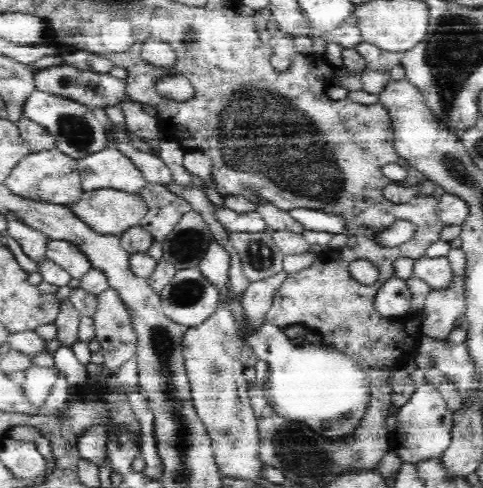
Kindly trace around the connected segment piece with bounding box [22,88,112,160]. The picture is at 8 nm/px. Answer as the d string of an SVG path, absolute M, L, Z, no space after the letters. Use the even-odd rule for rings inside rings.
M35 88L28 100L24 102L22 116L44 126L56 140L57 150L74 160L101 152L112 144L110 136L100 125L94 111L84 103L75 99L64 98L63 95L42 92Z

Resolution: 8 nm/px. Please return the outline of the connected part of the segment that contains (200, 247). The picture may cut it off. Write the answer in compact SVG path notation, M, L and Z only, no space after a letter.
M195 211L184 214L181 222L164 238L163 256L177 269L195 267L213 241L210 229Z

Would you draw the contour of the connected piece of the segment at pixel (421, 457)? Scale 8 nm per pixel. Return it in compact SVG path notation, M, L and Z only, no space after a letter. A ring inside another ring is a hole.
M426 378L417 381L413 395L399 408L393 418L393 443L398 445L398 456L403 462L415 465L430 458L441 458L451 445L453 412L442 398L440 391Z

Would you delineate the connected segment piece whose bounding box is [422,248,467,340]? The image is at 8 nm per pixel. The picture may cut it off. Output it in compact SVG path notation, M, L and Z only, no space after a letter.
M451 248L448 251L447 257L452 267L453 280L447 288L434 289L426 296L422 308L426 311L426 320L423 321L425 339L444 340L452 332L455 320L465 314L466 256L461 248Z

